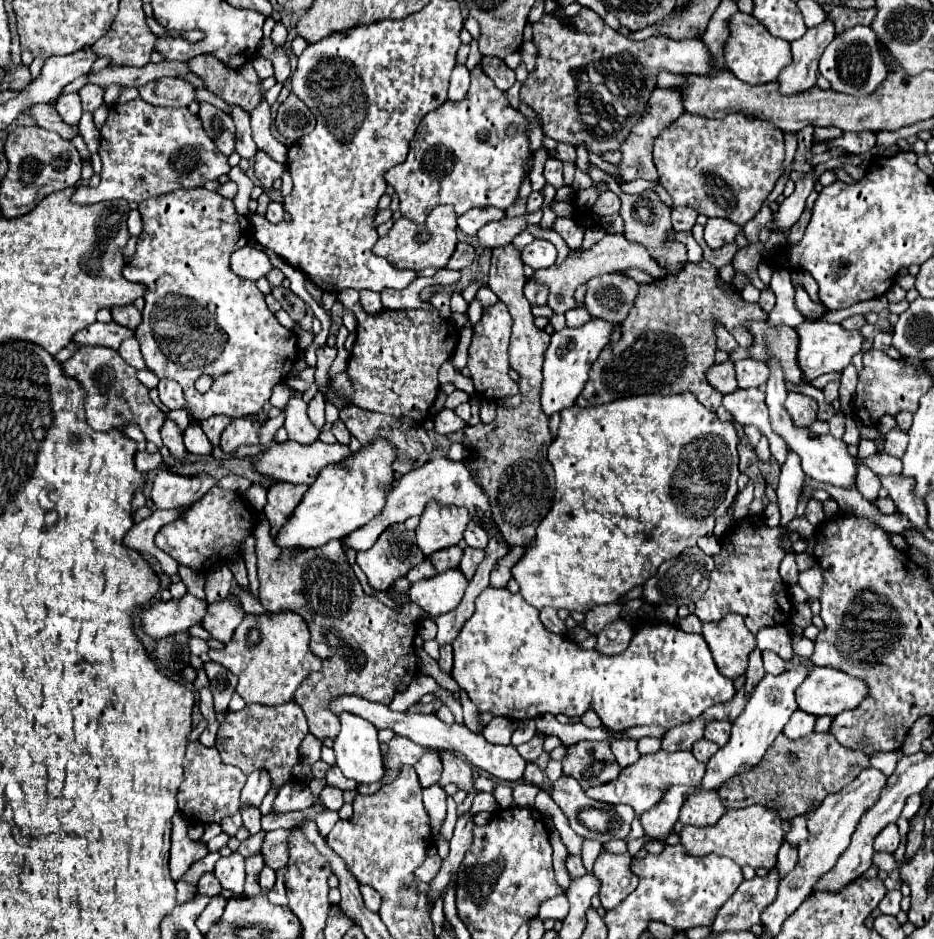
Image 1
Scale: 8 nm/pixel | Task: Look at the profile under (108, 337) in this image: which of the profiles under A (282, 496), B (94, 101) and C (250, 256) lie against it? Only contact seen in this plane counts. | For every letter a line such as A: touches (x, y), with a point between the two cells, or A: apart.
A: apart
B: apart
C: apart

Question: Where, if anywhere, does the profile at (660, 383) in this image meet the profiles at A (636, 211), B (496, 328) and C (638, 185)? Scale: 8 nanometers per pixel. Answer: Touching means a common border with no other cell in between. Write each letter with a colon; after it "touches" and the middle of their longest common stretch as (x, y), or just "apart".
A: touches (678, 273)
B: apart
C: apart

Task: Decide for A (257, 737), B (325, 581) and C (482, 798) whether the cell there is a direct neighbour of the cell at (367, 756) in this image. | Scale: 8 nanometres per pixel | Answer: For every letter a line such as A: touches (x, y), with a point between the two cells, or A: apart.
A: apart
B: touches (339, 727)
C: apart

